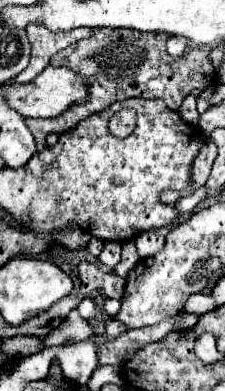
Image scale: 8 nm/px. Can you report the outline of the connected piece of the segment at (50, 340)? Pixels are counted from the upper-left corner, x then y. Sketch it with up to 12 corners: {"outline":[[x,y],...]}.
{"outline":[[72,310],[44,346],[64,346],[90,338],[94,328]]}

